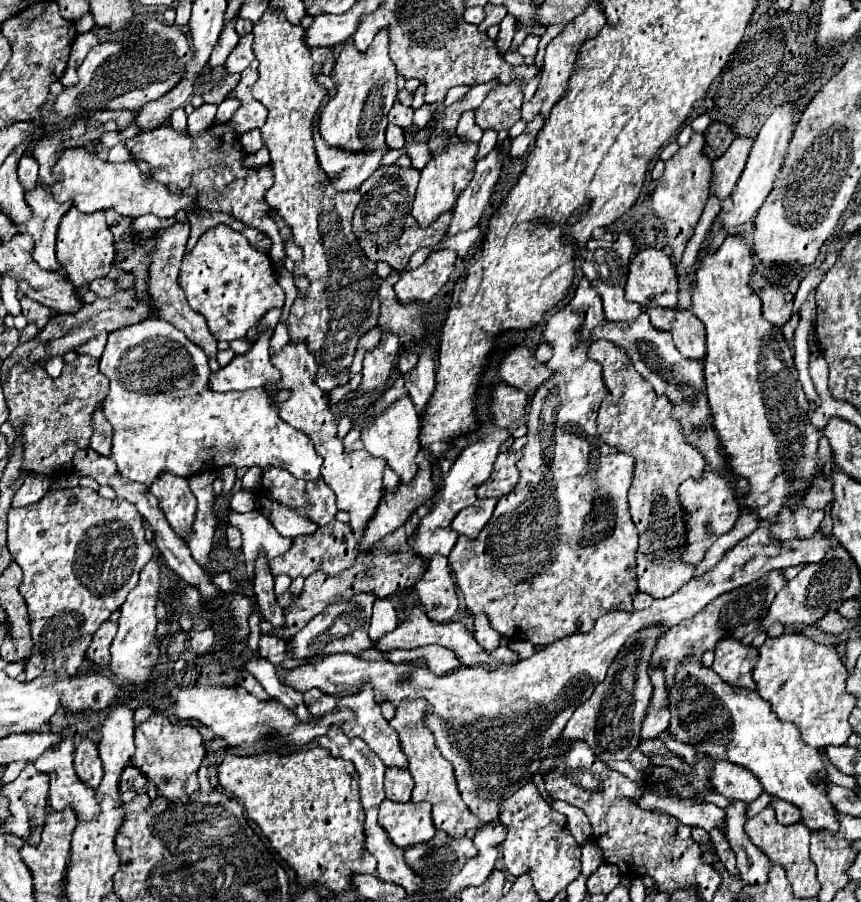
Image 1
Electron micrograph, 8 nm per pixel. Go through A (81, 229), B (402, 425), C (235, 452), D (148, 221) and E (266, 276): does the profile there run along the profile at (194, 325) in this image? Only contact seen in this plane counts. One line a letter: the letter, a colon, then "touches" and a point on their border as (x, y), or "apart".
A: apart
B: apart
C: touches (183, 333)
D: touches (164, 228)
E: touches (188, 302)

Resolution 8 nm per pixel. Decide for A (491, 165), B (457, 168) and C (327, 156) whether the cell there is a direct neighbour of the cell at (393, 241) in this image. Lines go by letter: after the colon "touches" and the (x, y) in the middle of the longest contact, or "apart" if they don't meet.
A: touches (449, 223)
B: touches (411, 208)
C: touches (368, 176)

